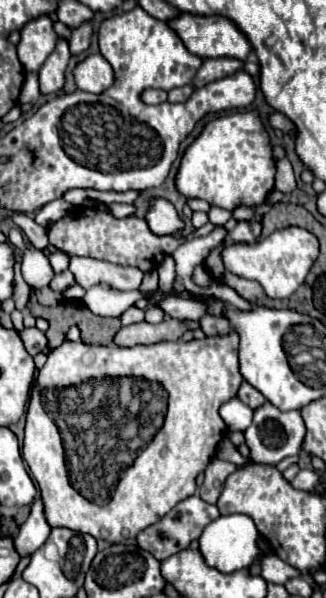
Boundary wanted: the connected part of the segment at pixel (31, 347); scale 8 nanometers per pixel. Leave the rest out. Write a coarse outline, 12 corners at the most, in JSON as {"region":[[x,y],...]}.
{"region":[[36,327],[20,333],[26,351],[34,357],[46,347],[46,335]]}

